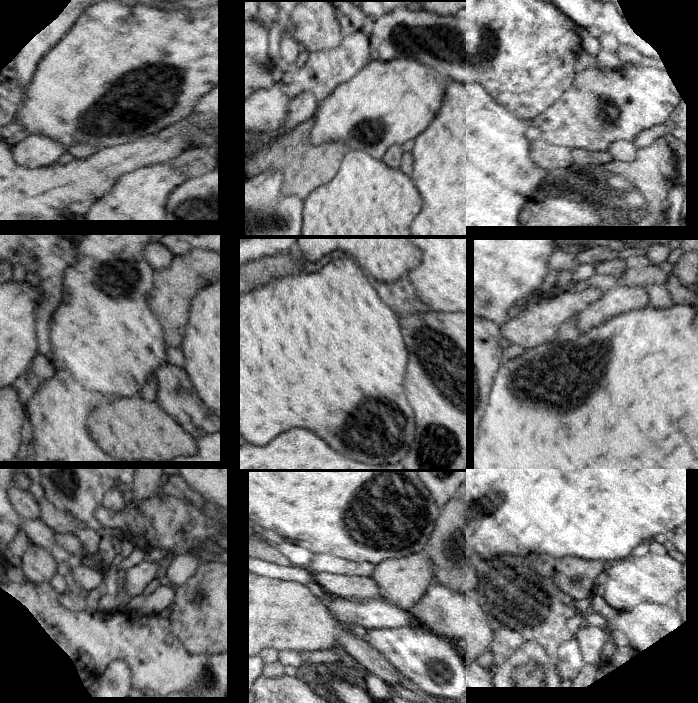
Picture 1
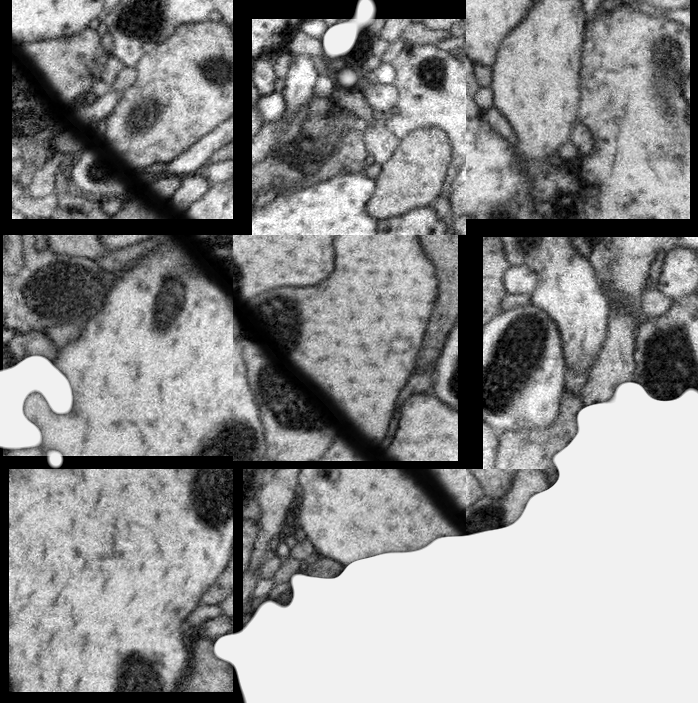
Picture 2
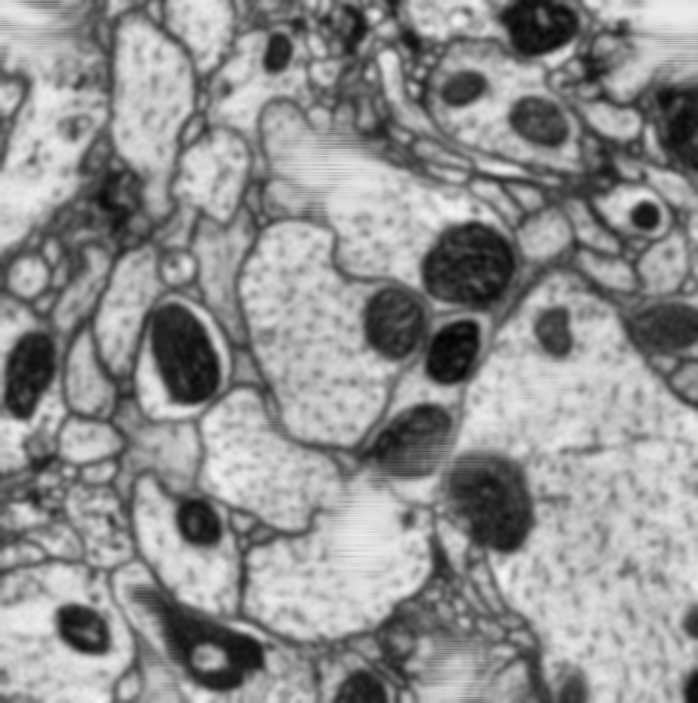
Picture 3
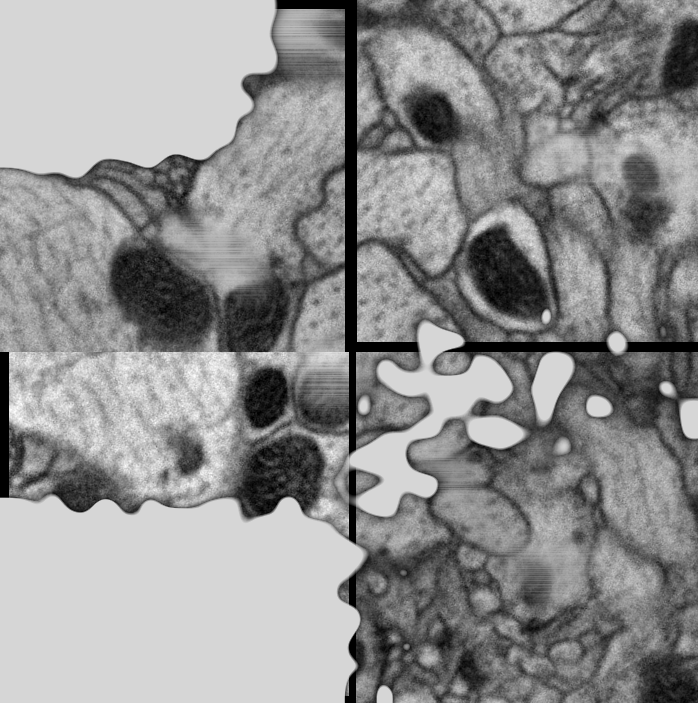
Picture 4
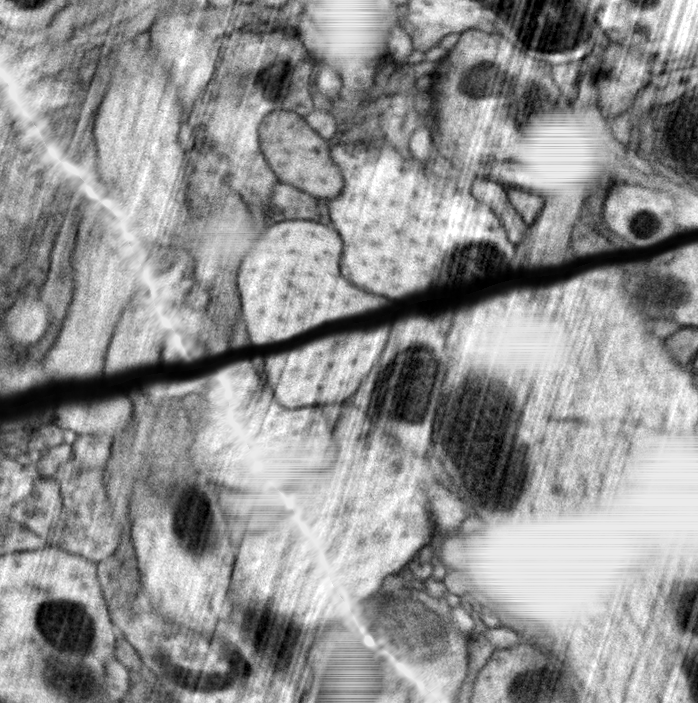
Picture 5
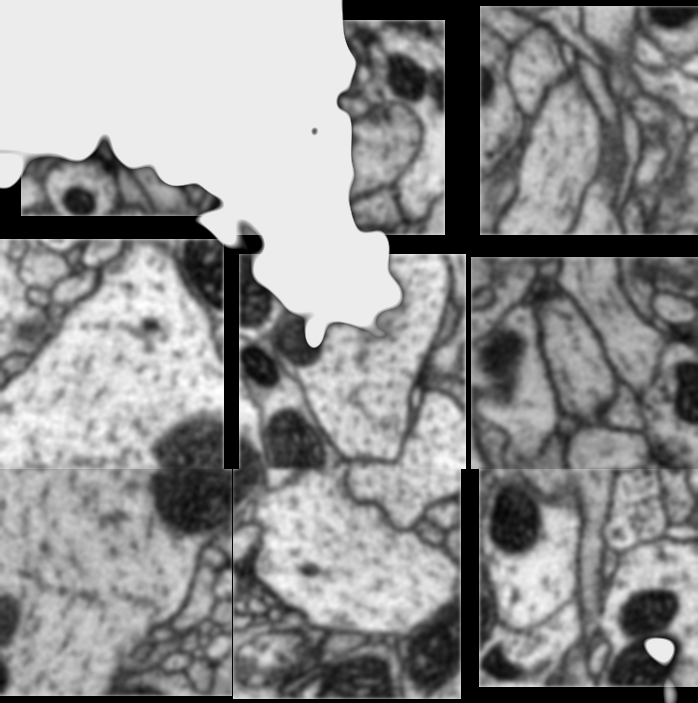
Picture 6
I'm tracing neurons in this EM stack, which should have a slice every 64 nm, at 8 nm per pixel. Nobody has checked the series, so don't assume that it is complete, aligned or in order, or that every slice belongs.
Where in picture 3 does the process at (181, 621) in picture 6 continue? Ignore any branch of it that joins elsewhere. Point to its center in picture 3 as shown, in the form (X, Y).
(480, 575)

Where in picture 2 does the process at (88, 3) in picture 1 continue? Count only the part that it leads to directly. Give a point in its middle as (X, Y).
(646, 171)

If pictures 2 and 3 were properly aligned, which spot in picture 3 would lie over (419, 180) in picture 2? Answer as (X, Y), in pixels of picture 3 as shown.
(285, 151)

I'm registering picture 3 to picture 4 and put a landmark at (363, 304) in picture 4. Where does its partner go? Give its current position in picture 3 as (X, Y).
(327, 391)

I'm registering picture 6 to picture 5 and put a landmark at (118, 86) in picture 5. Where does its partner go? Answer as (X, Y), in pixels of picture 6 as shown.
(587, 96)

